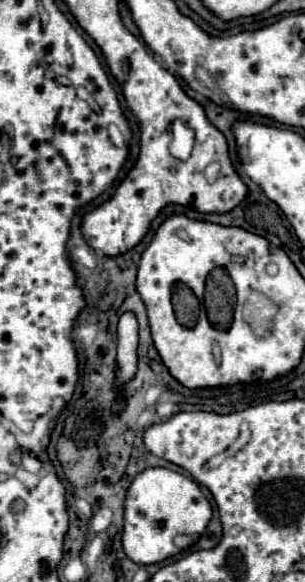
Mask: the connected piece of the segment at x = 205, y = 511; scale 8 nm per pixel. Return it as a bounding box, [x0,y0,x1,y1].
[122,468,212,564]

